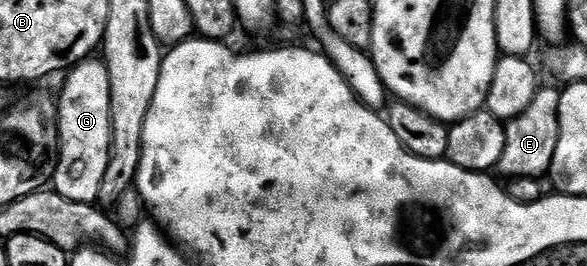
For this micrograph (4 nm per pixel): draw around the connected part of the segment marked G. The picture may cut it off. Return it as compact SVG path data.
M97 58L81 61L65 78L65 97L59 100L60 159L51 184L63 198L71 198L71 202L92 204L98 199L112 158L112 82L107 64Z

